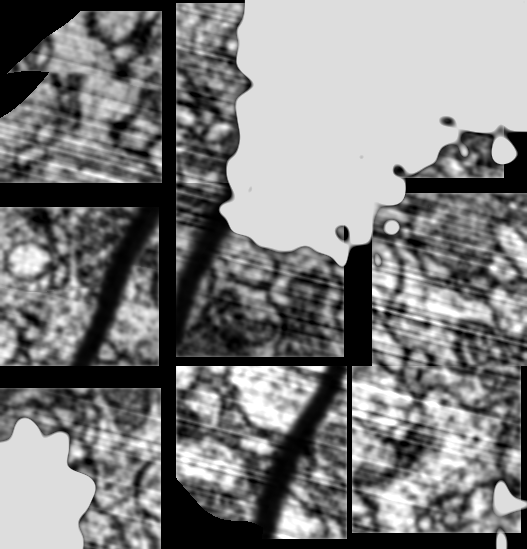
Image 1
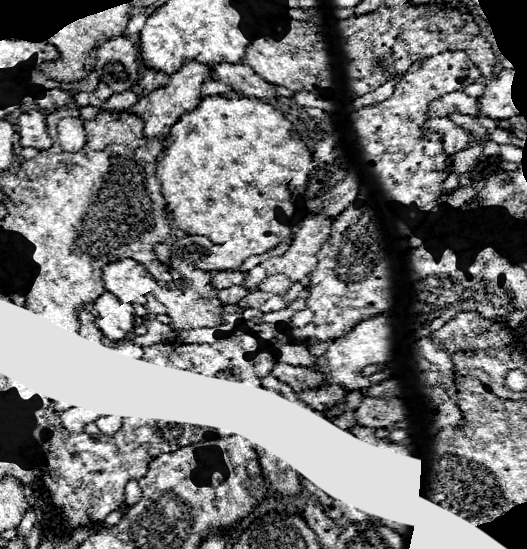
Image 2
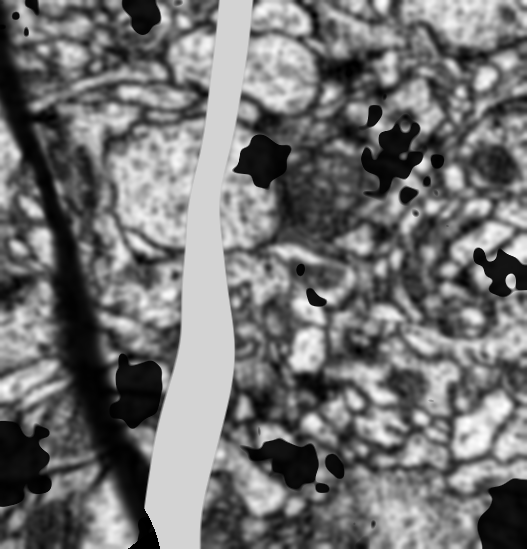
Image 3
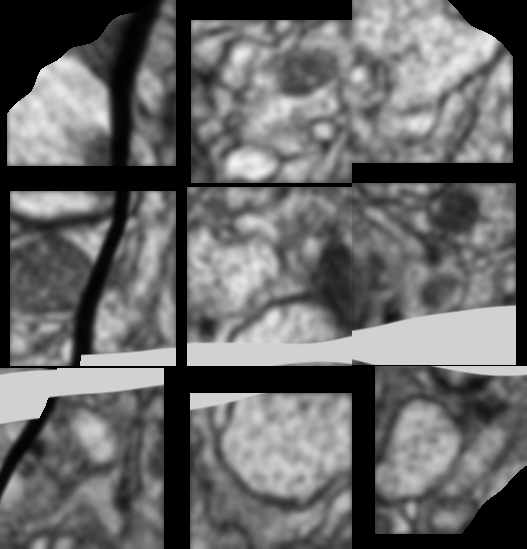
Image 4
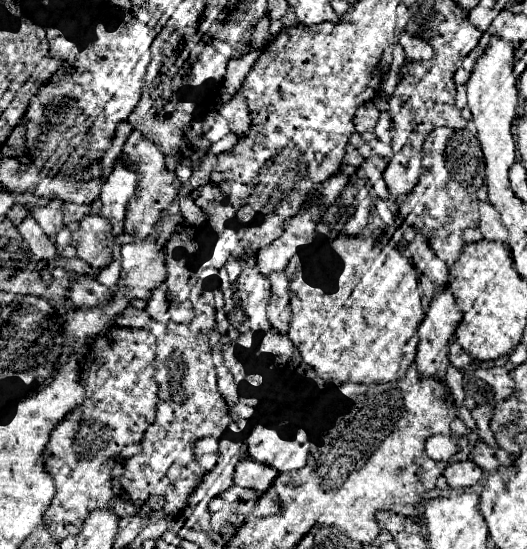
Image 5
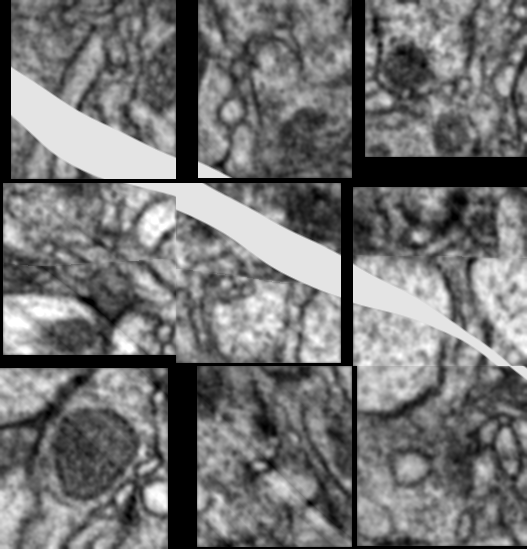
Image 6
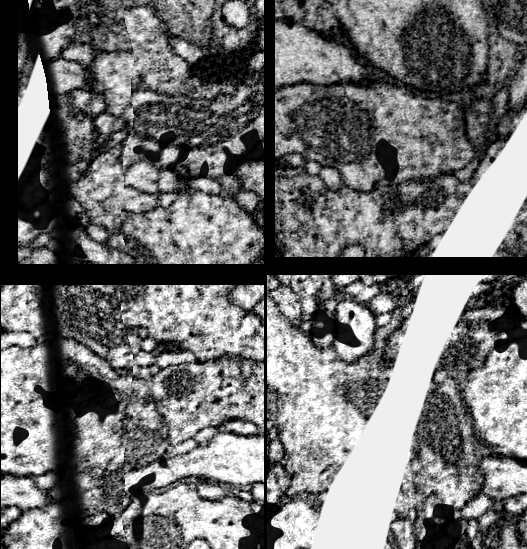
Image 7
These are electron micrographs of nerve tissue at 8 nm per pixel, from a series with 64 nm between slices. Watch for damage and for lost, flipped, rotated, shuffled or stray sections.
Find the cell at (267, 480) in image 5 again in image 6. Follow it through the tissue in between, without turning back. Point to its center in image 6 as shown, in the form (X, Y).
(314, 524)

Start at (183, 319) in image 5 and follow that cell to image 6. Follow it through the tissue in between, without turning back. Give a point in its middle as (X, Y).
(96, 256)

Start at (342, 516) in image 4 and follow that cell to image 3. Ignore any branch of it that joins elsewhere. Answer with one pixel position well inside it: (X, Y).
(160, 95)

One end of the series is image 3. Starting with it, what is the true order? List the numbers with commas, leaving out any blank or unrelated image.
3, 4, 6, 1, 7, 2, 5

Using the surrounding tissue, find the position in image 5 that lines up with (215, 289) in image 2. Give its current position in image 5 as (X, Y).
(270, 344)

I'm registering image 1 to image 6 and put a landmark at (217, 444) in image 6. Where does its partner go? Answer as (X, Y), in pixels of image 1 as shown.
(79, 324)

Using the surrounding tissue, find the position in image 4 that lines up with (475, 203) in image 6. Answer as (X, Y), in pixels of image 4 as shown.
(487, 396)

